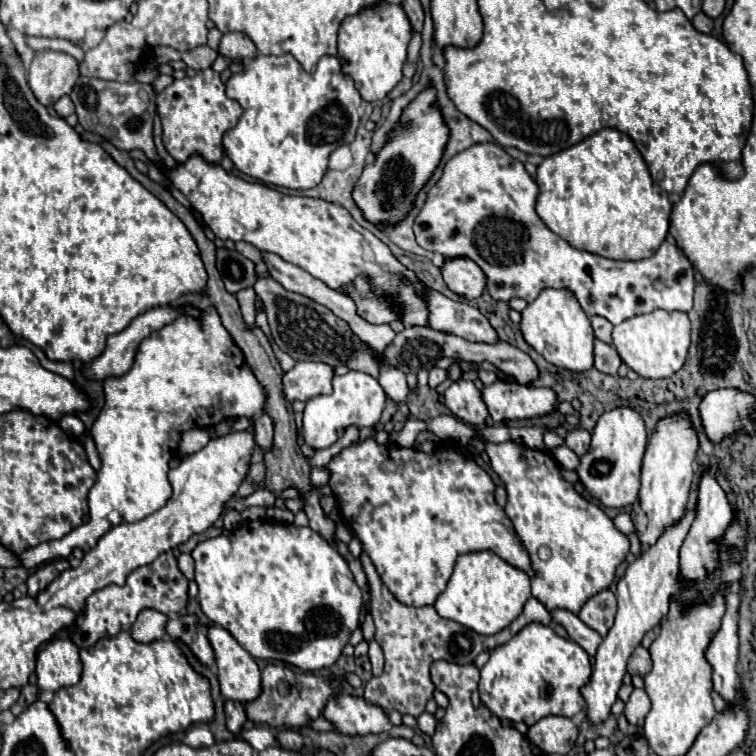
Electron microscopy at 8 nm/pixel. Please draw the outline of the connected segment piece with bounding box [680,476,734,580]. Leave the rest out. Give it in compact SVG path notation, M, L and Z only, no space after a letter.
M702 476L698 484L698 514L692 522L692 528L680 548L680 572L682 578L686 580L702 580L710 568L718 564L718 554L716 554L716 544L712 544L714 538L722 536L726 526L732 522L734 512L720 488L720 484L712 476Z

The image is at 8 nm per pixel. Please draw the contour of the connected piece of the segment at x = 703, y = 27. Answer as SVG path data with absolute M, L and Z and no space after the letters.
M698 12L694 16L692 24L694 24L694 28L698 28L700 32L706 32L706 34L710 34L710 30L712 30L712 18L708 18L704 12Z

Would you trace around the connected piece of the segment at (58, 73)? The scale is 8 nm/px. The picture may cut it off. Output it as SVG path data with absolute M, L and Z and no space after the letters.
M44 52L34 56L28 70L28 84L40 104L52 106L62 96L72 92L78 76L78 62L72 56Z

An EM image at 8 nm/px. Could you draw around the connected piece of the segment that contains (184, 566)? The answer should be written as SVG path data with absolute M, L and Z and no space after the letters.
M180 554L178 556L178 566L182 570L182 574L188 578L188 580L194 580L194 560L190 554Z

